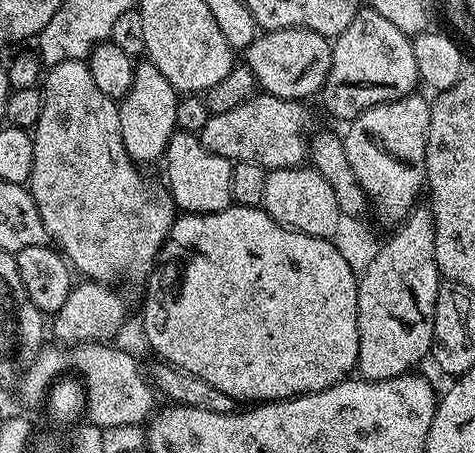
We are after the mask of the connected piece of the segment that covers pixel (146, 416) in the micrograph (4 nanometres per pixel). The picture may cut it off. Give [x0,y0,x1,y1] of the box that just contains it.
[73,343,156,431]

